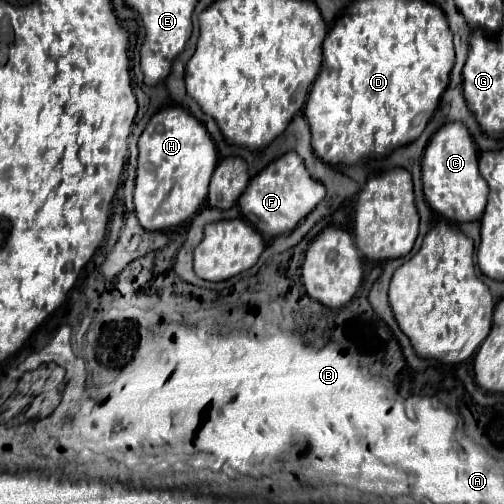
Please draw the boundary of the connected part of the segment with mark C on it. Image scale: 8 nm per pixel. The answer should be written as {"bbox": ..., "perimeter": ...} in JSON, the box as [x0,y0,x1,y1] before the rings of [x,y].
{"bbox":[421,122,487,224],"perimeter":[[[461,122],[445,124],[429,140],[423,154],[421,170],[423,170],[425,200],[437,214],[457,224],[481,218],[487,204],[487,184],[479,176],[477,148],[473,144],[473,138],[469,136],[469,130]]]}

